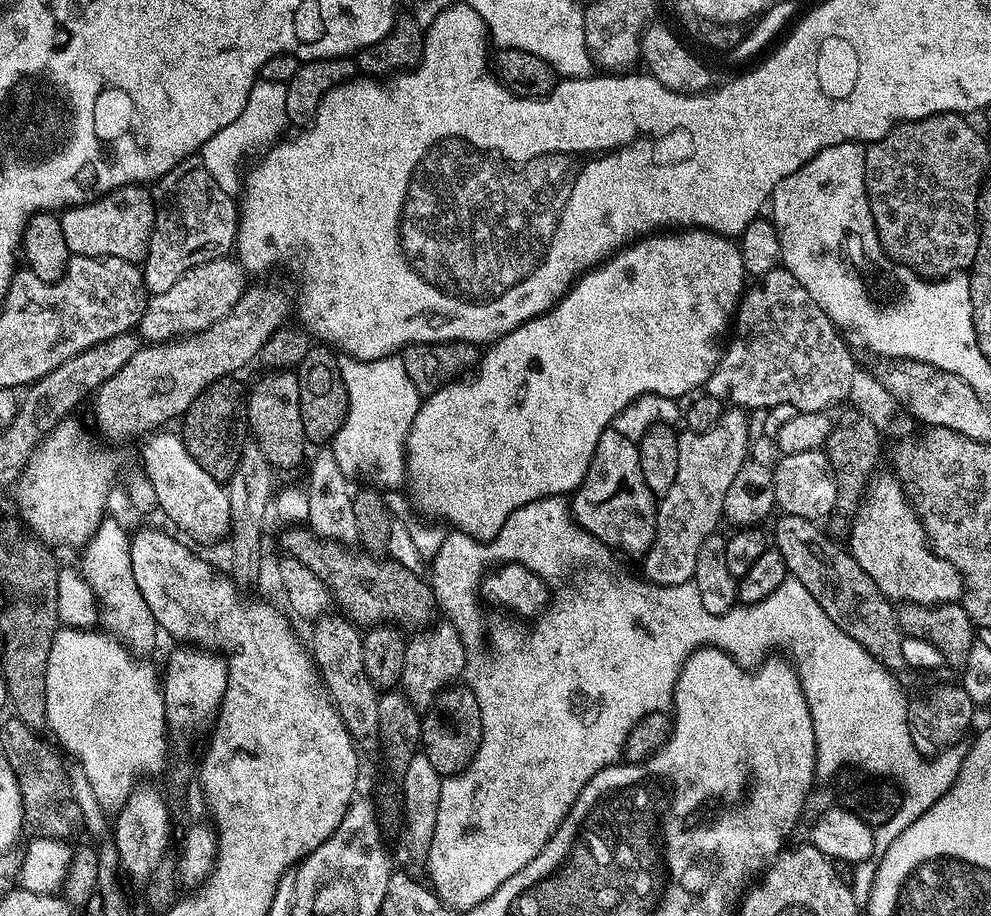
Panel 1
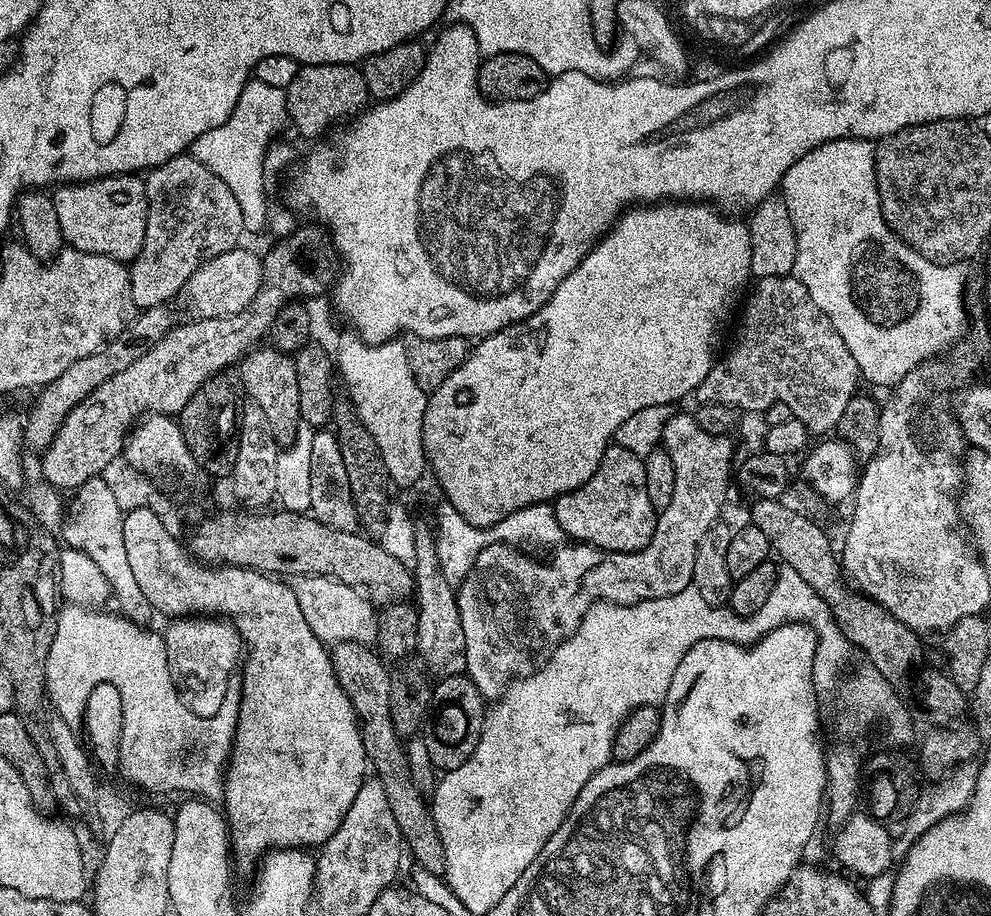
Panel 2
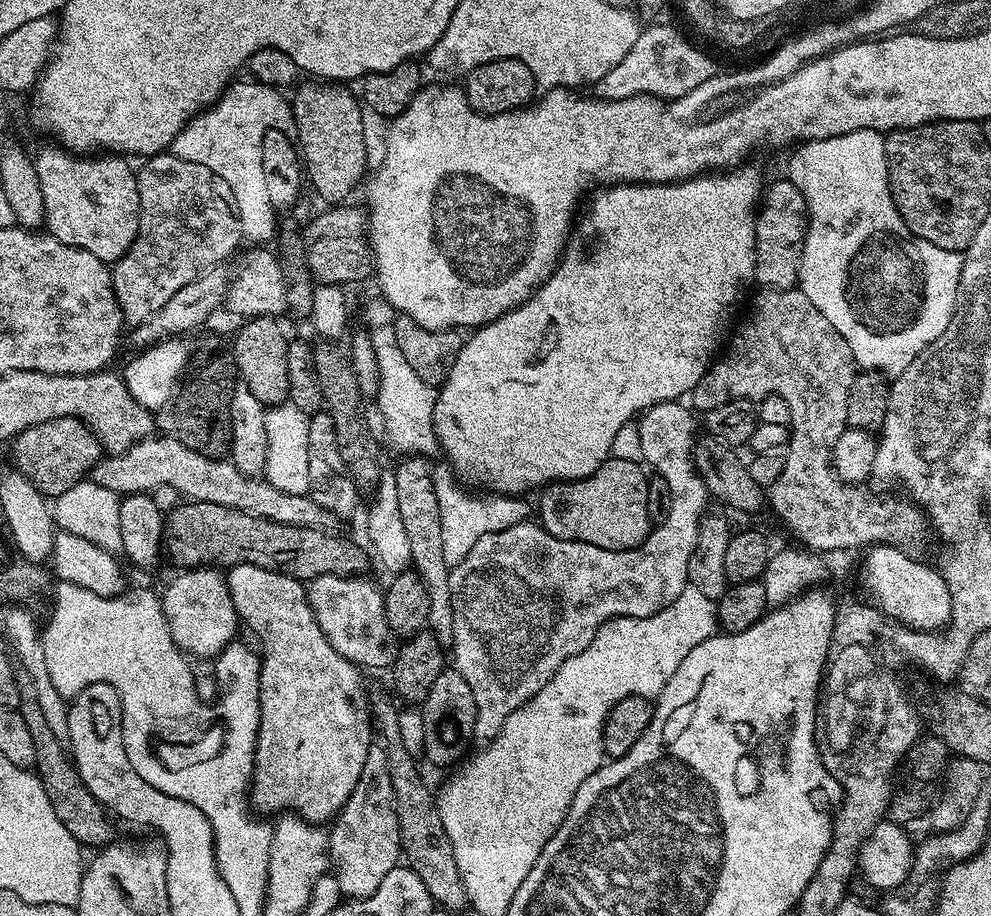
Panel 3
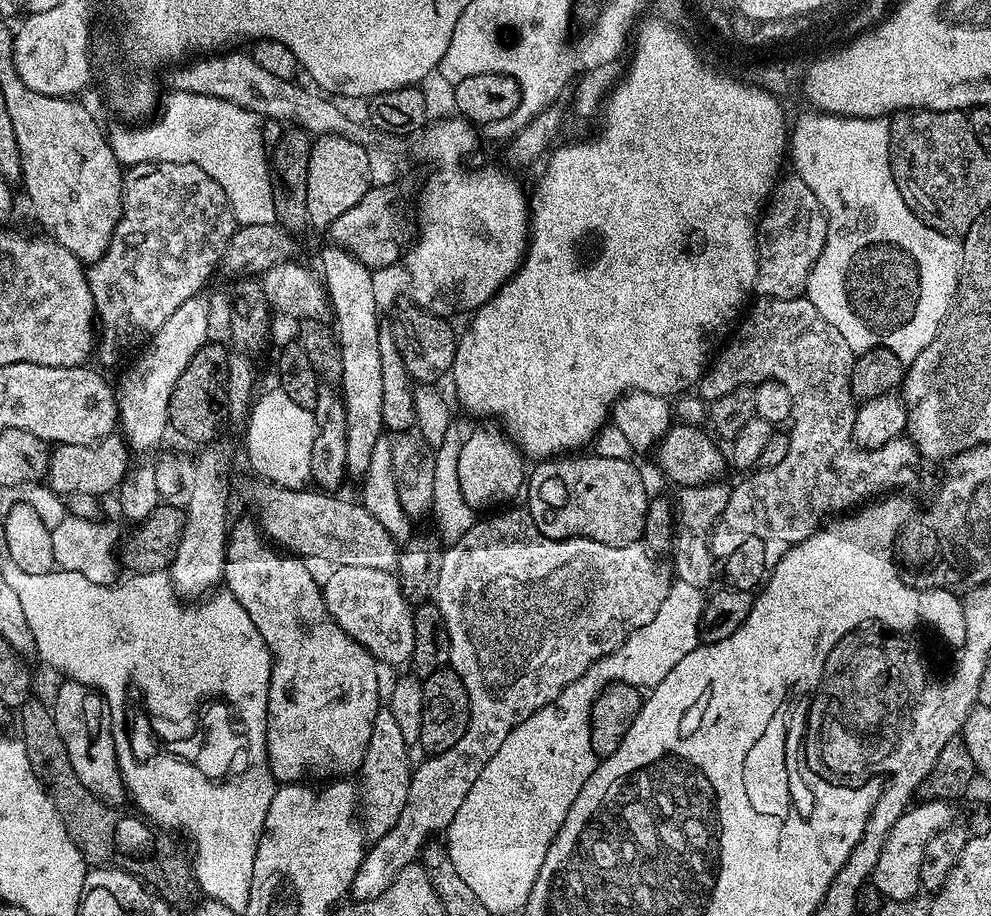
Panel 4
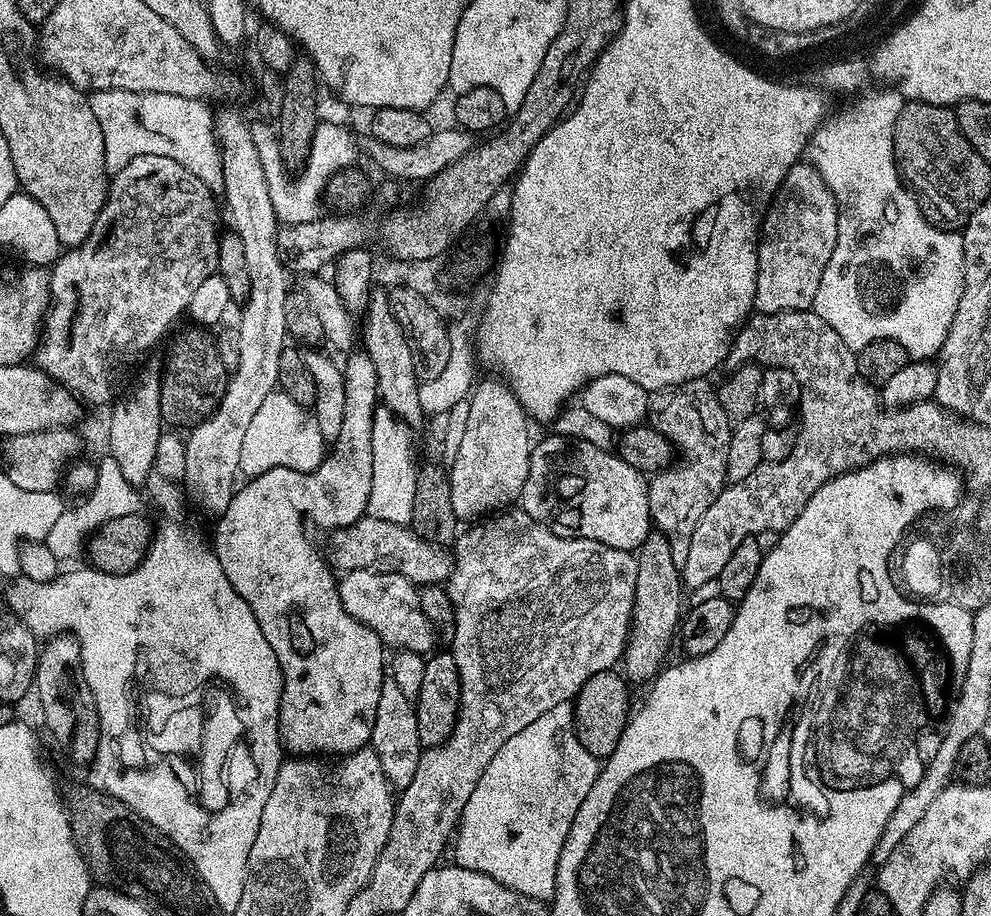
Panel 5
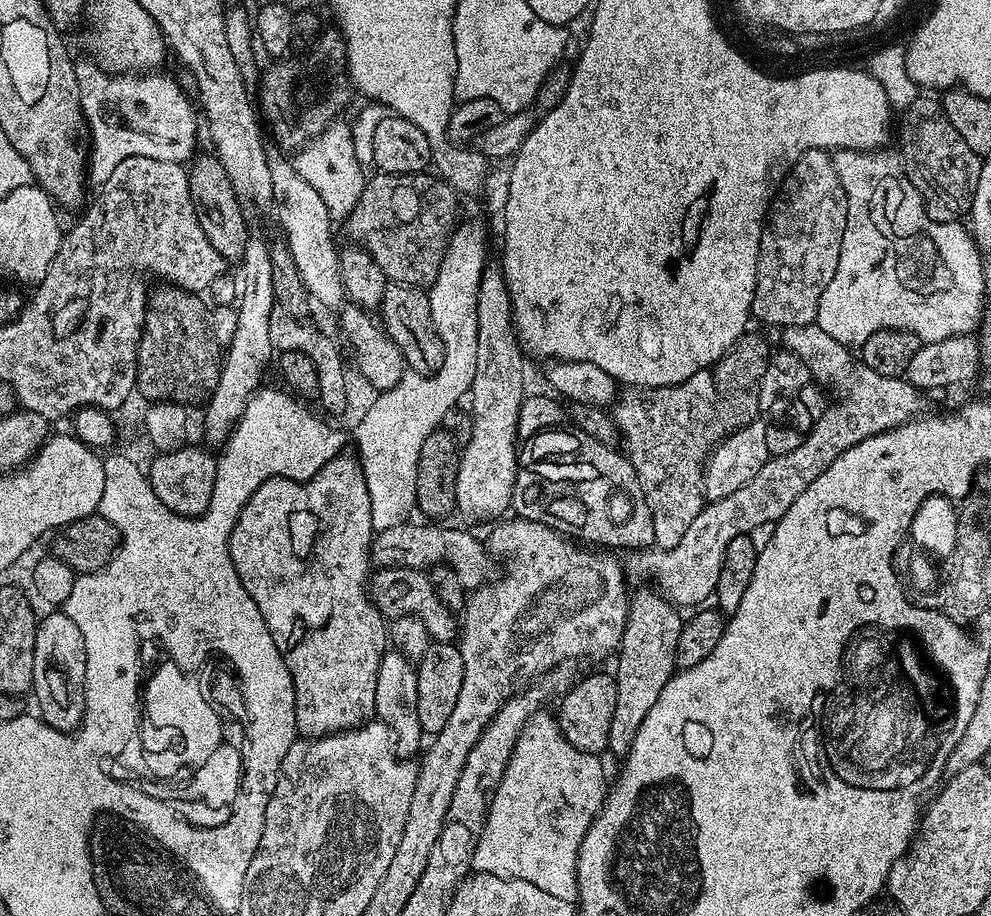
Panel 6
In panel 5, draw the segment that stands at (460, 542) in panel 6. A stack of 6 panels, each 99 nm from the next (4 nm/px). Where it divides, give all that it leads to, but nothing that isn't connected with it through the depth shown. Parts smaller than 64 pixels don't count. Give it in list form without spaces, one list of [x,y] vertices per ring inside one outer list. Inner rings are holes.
[[[365,514],[348,528],[338,528],[331,533],[332,545],[326,548],[326,556],[333,569],[341,573],[362,570],[402,574],[411,584],[444,584],[452,573],[454,556],[443,544],[422,539],[411,527],[386,522]]]

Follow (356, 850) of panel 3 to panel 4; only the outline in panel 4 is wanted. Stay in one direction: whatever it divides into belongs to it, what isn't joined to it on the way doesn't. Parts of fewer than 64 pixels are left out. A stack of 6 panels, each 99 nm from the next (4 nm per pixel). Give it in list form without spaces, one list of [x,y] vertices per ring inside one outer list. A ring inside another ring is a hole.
[[[381,707],[374,718],[374,726],[370,730],[370,742],[366,746],[364,761],[358,776],[364,781],[358,784],[358,804],[362,809],[362,823],[369,837],[384,836],[398,822],[398,814],[402,814],[402,806],[408,804],[408,791],[412,781],[413,765],[408,764],[410,745],[402,738],[402,729],[394,714],[388,707]]]

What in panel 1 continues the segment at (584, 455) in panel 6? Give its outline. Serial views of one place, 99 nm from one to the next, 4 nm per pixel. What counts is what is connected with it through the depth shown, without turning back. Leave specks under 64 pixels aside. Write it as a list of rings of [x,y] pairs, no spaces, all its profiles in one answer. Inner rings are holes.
[[[609,426],[602,434],[602,438],[598,438],[598,446],[594,446],[594,458],[590,462],[590,470],[586,470],[586,478],[571,497],[570,507],[576,521],[591,536],[597,536],[601,542],[613,550],[621,548],[628,556],[643,557],[644,553],[650,550],[650,546],[656,537],[658,500],[652,495],[650,486],[646,486],[646,478],[642,478],[639,443],[626,438],[626,434],[622,434]]]

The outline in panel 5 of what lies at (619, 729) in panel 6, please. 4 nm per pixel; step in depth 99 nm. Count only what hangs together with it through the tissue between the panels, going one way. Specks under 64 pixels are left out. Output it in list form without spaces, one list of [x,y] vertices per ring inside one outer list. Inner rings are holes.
[[[659,530],[649,532],[642,546],[635,553],[638,566],[638,582],[634,588],[634,610],[632,626],[628,633],[628,645],[622,657],[622,672],[633,685],[651,682],[665,667],[669,659],[668,647],[674,644],[682,623],[685,585],[682,583],[681,569],[674,562],[670,542],[666,534]]]

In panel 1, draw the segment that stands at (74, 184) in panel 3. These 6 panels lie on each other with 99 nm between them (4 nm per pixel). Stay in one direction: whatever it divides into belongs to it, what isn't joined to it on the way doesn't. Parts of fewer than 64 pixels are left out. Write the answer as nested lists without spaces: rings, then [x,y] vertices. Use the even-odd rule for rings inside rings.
[[[127,184],[99,200],[67,209],[60,221],[66,246],[73,256],[109,256],[140,262],[149,255],[156,230],[156,201],[147,187]]]

